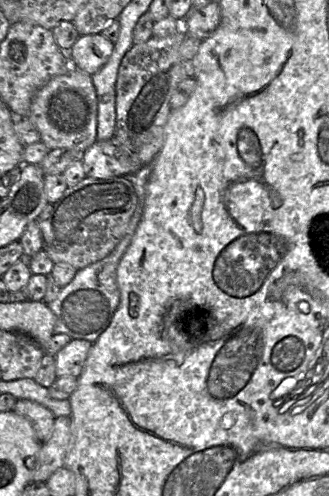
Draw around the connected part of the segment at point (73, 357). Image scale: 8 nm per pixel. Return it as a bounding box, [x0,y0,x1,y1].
[55,339,92,377]

